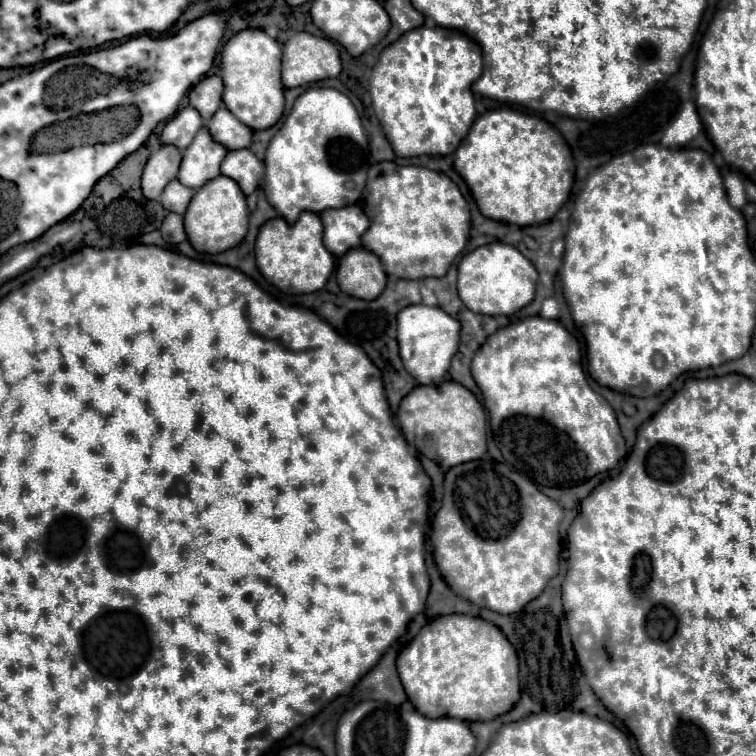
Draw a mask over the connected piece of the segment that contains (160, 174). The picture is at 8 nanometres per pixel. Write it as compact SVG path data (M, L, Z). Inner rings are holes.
M162 144L146 162L142 174L142 192L148 200L158 200L164 186L176 178L182 152L176 146Z

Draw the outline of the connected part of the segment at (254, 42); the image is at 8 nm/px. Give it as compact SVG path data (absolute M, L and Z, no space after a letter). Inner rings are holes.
M260 28L242 30L234 34L222 48L224 106L252 130L264 130L274 126L284 112L284 84L280 80L280 58L280 44Z

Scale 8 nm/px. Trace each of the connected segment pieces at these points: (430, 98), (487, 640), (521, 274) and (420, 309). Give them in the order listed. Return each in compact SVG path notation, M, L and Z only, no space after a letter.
M420 26L386 46L372 70L370 94L394 152L404 158L452 154L476 118L472 84L482 68L482 48L460 30Z
M450 614L438 616L428 622L407 646L403 647L396 660L396 668L408 700L414 708L428 718L460 718L468 722L494 720L506 714L520 700L520 678L518 678L518 656L508 638L498 626L478 616Z
M492 242L488 246L480 246L466 254L458 264L458 296L466 304L468 310L498 316L498 314L514 314L534 298L534 286L538 280L538 272L534 264L520 254L510 244Z
M414 304L398 314L398 346L404 368L416 378L418 384L440 384L448 376L450 360L456 354L460 340L460 322L448 316L438 306Z

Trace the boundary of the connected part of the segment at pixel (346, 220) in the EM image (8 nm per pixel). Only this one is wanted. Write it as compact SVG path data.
M356 204L324 210L320 212L320 218L324 224L324 246L334 256L342 256L350 248L358 248L360 236L368 228L368 218Z

